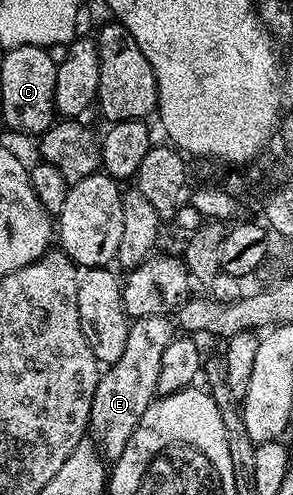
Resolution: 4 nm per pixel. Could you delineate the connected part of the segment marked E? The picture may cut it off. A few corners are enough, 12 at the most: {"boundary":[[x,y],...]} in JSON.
{"boundary":[[171,318],[129,326],[101,374],[88,426],[105,460],[122,457],[157,398]]}

